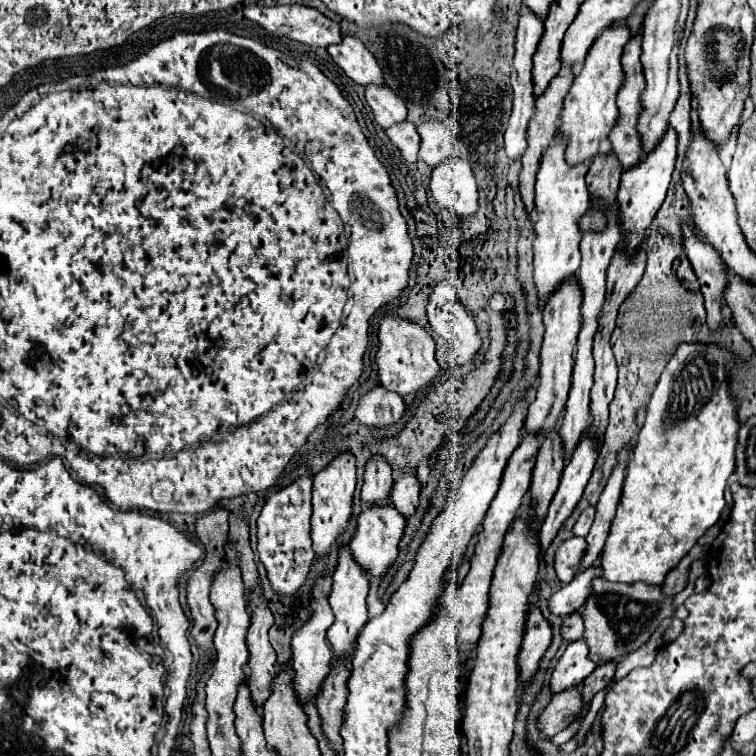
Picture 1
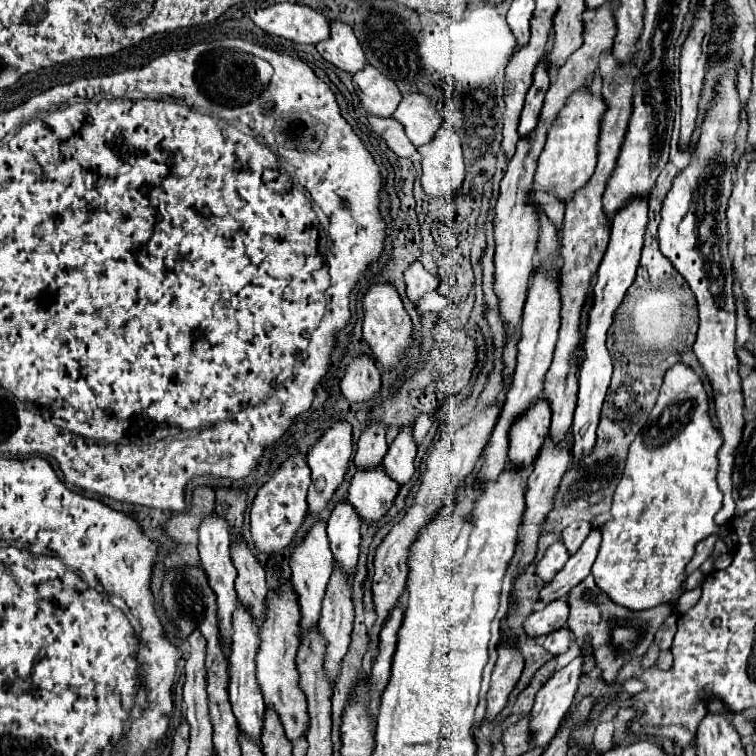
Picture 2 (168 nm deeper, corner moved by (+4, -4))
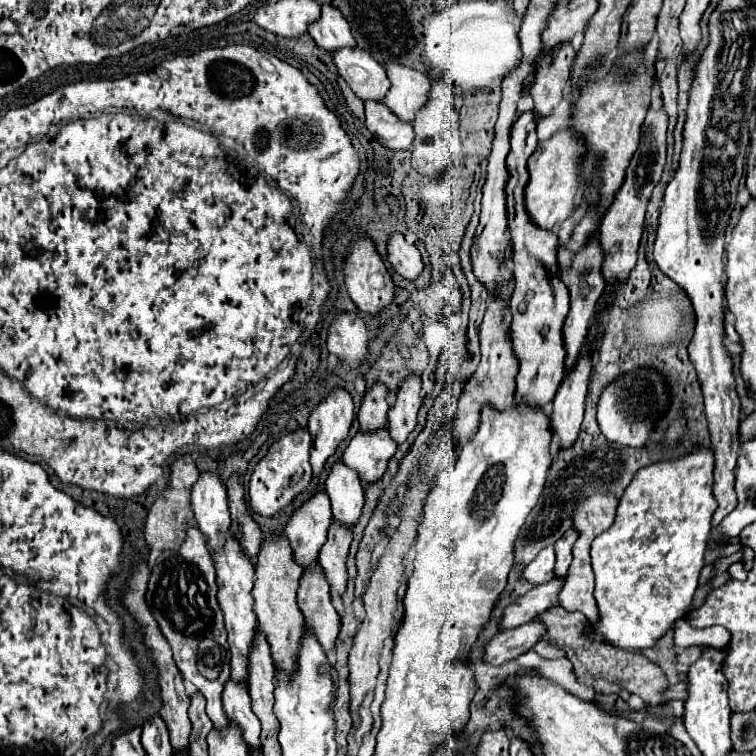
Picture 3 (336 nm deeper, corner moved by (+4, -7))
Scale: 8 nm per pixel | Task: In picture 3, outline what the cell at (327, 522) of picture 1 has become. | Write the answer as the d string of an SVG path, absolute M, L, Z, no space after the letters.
M333 388L309 414L311 444L311 466L313 474L323 470L327 458L335 452L353 422L353 400L345 388Z

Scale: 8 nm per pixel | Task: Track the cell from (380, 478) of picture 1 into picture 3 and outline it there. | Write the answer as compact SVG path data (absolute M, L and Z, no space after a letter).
M373 382L371 388L367 388L367 392L365 392L359 414L357 414L361 430L369 432L369 430L385 428L387 426L387 410L389 410L387 388L381 382Z

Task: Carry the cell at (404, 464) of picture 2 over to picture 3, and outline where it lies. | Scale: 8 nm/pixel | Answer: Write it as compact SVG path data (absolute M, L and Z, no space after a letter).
M417 374L405 376L395 392L395 402L387 412L389 432L395 442L405 442L409 432L417 424L417 412L421 408L421 378Z

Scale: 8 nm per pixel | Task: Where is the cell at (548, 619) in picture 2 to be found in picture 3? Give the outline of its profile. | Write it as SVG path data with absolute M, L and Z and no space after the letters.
M539 620L503 630L483 646L483 660L491 666L501 666L509 660L515 660L517 656L531 650L543 638L543 632L545 626L539 624Z

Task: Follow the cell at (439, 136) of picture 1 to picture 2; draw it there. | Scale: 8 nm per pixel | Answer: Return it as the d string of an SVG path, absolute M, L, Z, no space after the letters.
M419 93L405 95L393 113L393 119L403 123L407 137L415 147L421 147L433 139L433 133L441 129L443 119L437 109L429 105L429 99Z

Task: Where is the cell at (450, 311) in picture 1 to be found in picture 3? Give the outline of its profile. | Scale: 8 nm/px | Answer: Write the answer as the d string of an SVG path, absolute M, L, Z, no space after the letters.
M393 232L387 240L387 252L389 252L389 262L391 266L397 270L397 274L401 274L407 280L415 280L421 270L423 270L423 262L421 262L421 254L415 248L415 244L409 244L405 240L403 234Z

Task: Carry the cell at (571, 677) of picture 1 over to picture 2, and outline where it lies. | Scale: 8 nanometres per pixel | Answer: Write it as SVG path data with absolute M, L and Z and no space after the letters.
M579 655L569 665L553 671L541 687L541 691L537 693L531 711L531 741L535 747L547 747L549 741L555 737L561 719L565 717L575 699L581 677L583 673Z

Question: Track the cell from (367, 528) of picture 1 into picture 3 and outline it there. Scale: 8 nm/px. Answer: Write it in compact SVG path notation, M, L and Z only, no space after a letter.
M377 428L373 432L357 432L343 454L347 466L359 472L363 482L375 482L387 470L389 458L395 454L397 444L389 440L389 428Z

